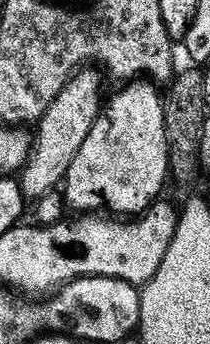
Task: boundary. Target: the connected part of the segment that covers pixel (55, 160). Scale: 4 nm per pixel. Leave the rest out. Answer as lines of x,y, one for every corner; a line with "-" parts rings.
94,69
75,71
62,86
60,93
56,93
52,105
48,105
48,109
38,120
36,124
38,133
36,131
33,134
30,156
20,172
23,200
33,201
55,190
65,180
68,165
72,165
72,157
76,157
76,149
80,149
84,137
88,137
88,129
92,129
94,119
100,110
98,94
102,91
103,79
97,70
94,70
95,72
90,70

